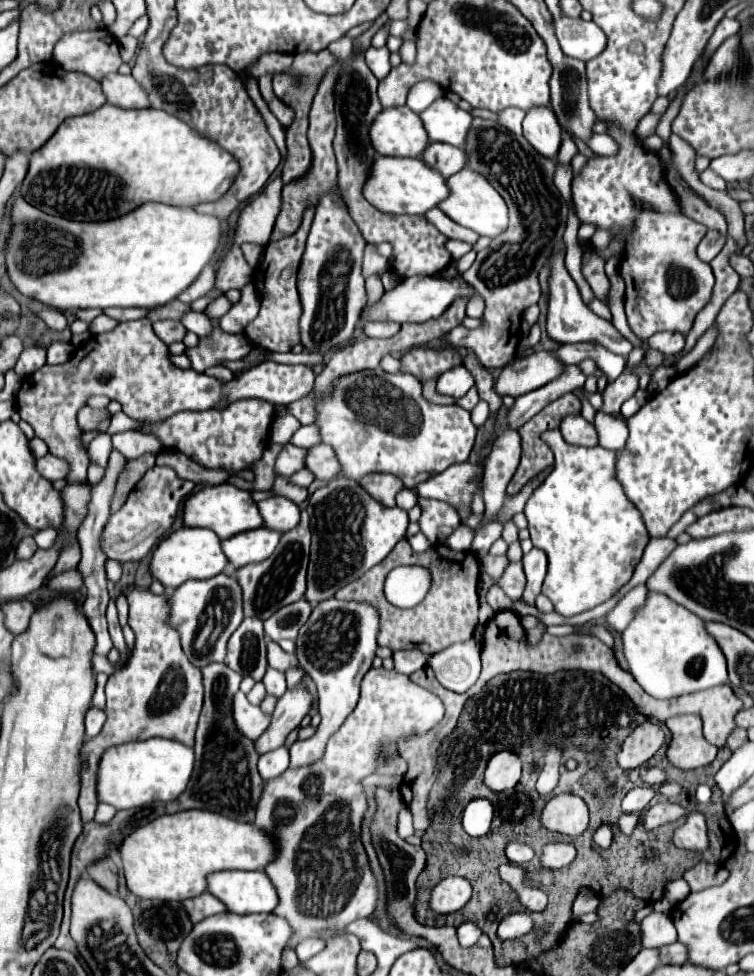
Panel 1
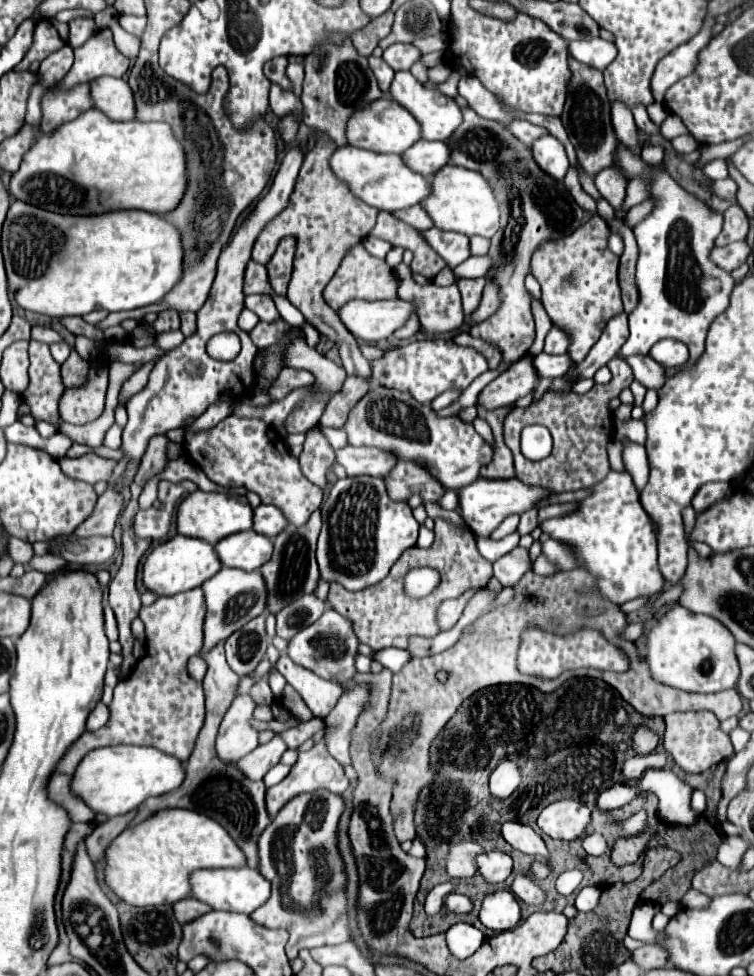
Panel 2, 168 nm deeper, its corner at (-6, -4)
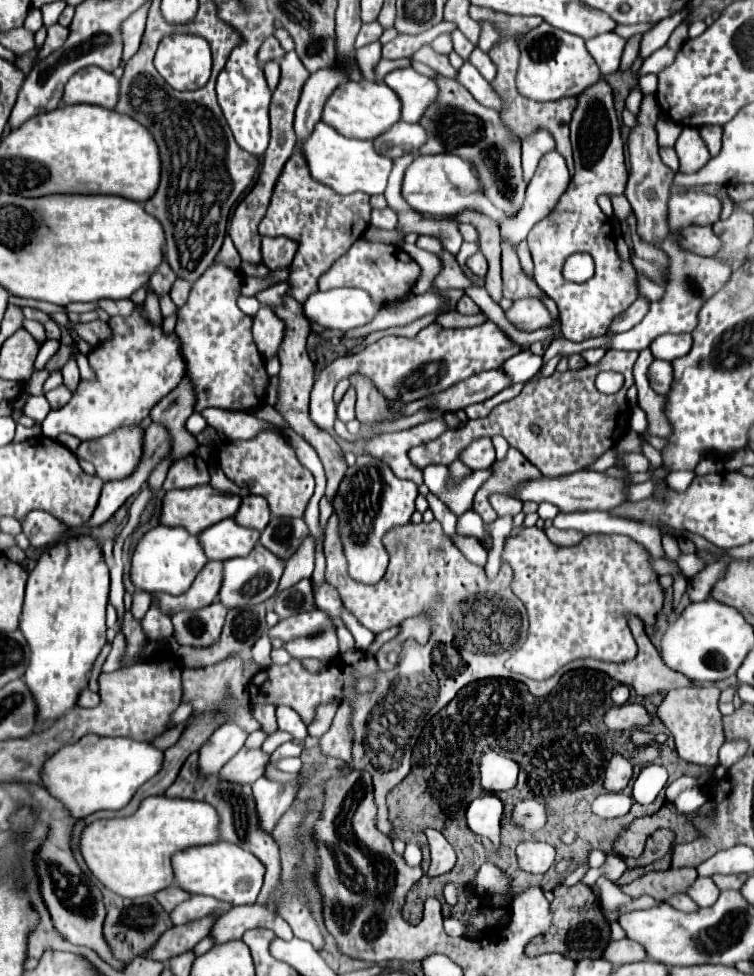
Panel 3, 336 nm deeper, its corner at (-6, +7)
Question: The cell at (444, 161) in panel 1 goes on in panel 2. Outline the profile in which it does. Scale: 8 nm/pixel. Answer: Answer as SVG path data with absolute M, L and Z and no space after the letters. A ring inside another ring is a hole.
M420 139L412 147L402 153L402 161L416 173L430 179L440 167L444 167L450 159L448 147L442 141L426 141Z

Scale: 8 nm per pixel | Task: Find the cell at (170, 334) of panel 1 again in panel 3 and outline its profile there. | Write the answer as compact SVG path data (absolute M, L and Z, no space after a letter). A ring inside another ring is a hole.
M162 262L162 264L160 264L160 268L158 268L158 272L150 278L148 288L150 288L158 298L162 298L162 296L170 294L170 288L172 288L174 280L176 280L174 272L170 270L170 266L168 266L166 262Z

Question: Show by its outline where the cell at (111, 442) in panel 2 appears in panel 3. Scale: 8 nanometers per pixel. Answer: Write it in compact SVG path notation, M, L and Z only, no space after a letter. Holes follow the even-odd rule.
M136 306L132 316L114 316L110 318L110 328L112 328L112 338L100 346L96 346L90 354L90 366L96 372L96 382L80 382L76 392L78 396L74 396L64 408L60 410L52 410L46 420L42 422L42 434L46 438L56 438L58 434L66 432L80 438L81 441L94 440L100 436L106 436L110 432L114 432L116 428L124 428L124 426L138 426L150 412L150 408L154 404L158 404L164 396L168 396L178 382L182 380L184 374L184 360L180 354L180 344L176 334L166 336L162 332L162 328L154 328L150 326L144 318L142 318L142 306Z

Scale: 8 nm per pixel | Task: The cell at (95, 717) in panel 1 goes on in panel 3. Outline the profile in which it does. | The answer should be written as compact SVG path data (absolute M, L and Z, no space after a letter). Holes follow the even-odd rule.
M84 690L78 698L78 706L82 708L94 708L100 704L100 696L96 692L90 692L90 690Z

